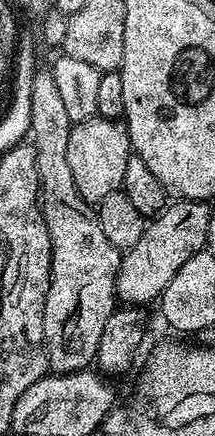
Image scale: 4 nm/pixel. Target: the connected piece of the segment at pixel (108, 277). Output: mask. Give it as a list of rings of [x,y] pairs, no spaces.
[[[39,68],[33,76],[29,134],[31,138],[35,137],[33,145],[39,177],[39,207],[43,209],[43,219],[51,237],[51,279],[43,309],[43,345],[47,347],[47,365],[52,374],[75,374],[79,370],[88,369],[94,363],[97,344],[101,344],[101,332],[109,321],[109,316],[117,308],[115,281],[121,252],[116,246],[109,244],[105,232],[101,232],[96,207],[86,202],[77,192],[77,184],[73,180],[73,172],[67,159],[72,125],[69,112],[65,112],[65,104],[61,101],[57,83],[53,81],[53,72],[49,68]]]

